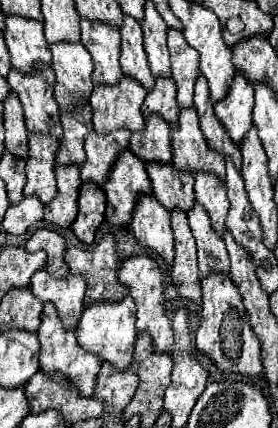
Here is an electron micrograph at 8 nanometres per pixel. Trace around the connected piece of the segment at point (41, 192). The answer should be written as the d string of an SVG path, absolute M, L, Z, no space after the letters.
M29 136L29 160L25 166L27 184L23 194L37 196L43 204L49 204L57 192L55 186L55 152L59 140L51 136Z

